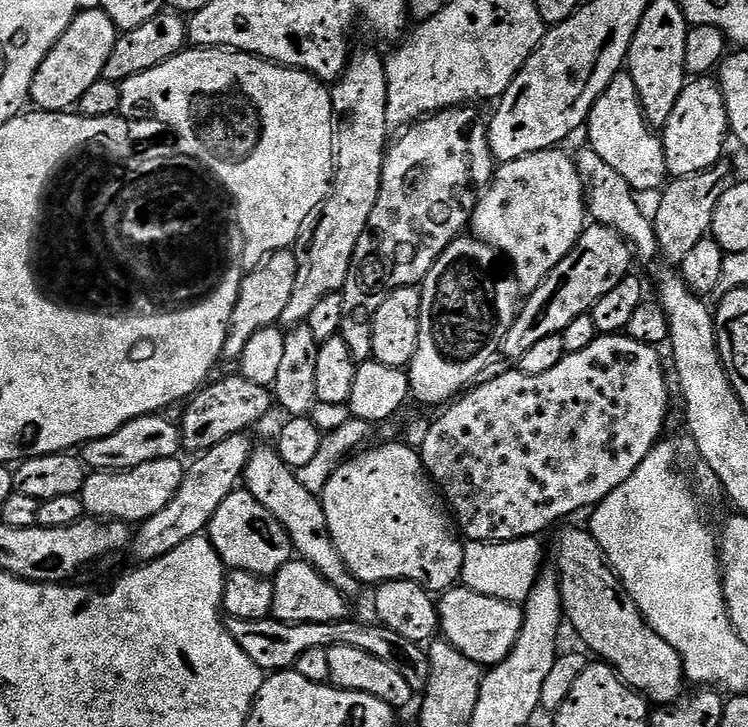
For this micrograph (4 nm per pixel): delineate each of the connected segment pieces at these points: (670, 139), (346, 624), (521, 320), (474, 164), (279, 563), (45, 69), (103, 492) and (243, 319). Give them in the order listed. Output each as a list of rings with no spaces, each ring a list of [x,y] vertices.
[[[712,78],[689,79],[684,85],[682,94],[678,94],[678,102],[674,102],[674,110],[662,130],[662,139],[669,177],[686,178],[694,174],[702,174],[706,169],[716,165],[725,155],[724,143],[730,140],[724,88],[721,85],[716,85]]]
[[[275,618],[267,620],[233,620],[228,629],[240,648],[255,664],[266,672],[281,671],[293,667],[296,660],[314,648],[336,647],[338,644],[353,645],[364,649],[379,661],[394,666],[414,690],[421,689],[428,681],[429,660],[427,651],[409,639],[399,637],[392,630],[381,624],[366,626],[351,620],[330,623],[286,624]]]
[[[589,223],[570,254],[550,270],[548,277],[536,289],[527,293],[525,300],[528,301],[525,304],[523,301],[512,323],[511,335],[520,339],[519,347],[529,348],[534,346],[534,342],[542,342],[542,338],[559,336],[570,322],[574,322],[574,318],[589,315],[593,306],[633,271],[632,260],[633,249],[623,236],[604,224]]]
[[[475,107],[446,108],[429,114],[403,129],[400,136],[387,145],[384,153],[382,182],[378,190],[378,202],[370,222],[354,246],[354,258],[346,274],[342,289],[341,338],[346,342],[357,365],[372,360],[372,319],[378,314],[378,306],[389,292],[399,288],[416,288],[423,284],[433,262],[448,249],[449,244],[469,227],[472,211],[480,204],[480,197],[494,179],[498,164],[492,158],[488,141],[488,125],[475,112]]]
[[[233,490],[222,506],[218,506],[207,526],[206,535],[220,555],[220,563],[234,572],[249,572],[271,578],[294,556],[292,539],[282,522],[278,522],[278,518],[274,518],[274,514],[270,514],[270,510],[266,510],[266,506],[262,506],[262,502],[258,502],[246,490]]]
[[[99,6],[77,11],[62,38],[46,54],[42,66],[34,74],[30,100],[39,111],[67,113],[79,105],[82,94],[104,75],[106,58],[114,50],[118,30]]]
[[[176,458],[151,460],[135,471],[89,471],[84,477],[84,488],[79,495],[84,502],[85,513],[89,517],[107,518],[109,521],[143,522],[150,519],[154,514],[158,514],[158,510],[162,510],[162,506],[166,506],[166,502],[170,502],[170,498],[175,494],[178,473],[181,471],[180,462]]]
[[[285,250],[275,252],[263,264],[251,269],[240,281],[238,302],[232,305],[232,317],[228,327],[228,337],[224,343],[225,361],[239,361],[250,338],[262,331],[280,324],[282,310],[290,302],[290,294],[294,294],[294,278],[296,277],[296,252]]]

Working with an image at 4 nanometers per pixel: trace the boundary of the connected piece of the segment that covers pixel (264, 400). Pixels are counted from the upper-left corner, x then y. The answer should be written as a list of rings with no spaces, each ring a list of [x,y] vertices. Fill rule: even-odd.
[[[241,374],[228,376],[225,380],[215,380],[187,401],[188,409],[185,410],[184,417],[178,420],[185,453],[203,454],[231,436],[247,433],[247,428],[254,427],[271,408],[274,408],[273,393],[267,387],[248,381]]]

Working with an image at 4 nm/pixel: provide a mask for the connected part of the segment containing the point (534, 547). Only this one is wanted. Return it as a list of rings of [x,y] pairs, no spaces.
[[[524,537],[521,540],[503,540],[501,544],[469,543],[464,550],[463,587],[483,596],[519,605],[528,599],[530,590],[539,579],[542,570],[540,542],[537,537]]]

